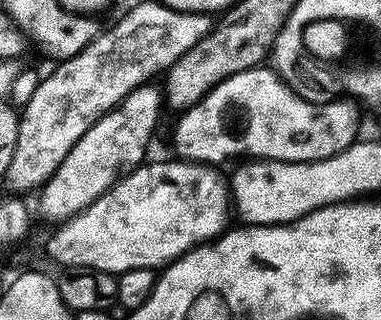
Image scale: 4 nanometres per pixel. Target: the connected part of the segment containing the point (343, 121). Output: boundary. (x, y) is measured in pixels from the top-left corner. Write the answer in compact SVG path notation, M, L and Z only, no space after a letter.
M260 64L246 70L245 72L237 72L233 76L226 78L219 86L214 86L203 99L200 100L190 110L184 110L178 115L179 123L175 126L175 150L180 159L198 164L219 164L215 162L227 162L230 158L239 157L239 160L274 160L277 162L316 162L317 160L325 160L329 156L333 156L337 152L341 152L345 148L349 148L357 141L355 134L359 130L359 118L355 115L356 107L348 104L343 100L334 102L307 102L298 96L293 96L286 82L279 77L274 69L268 68L266 65Z

